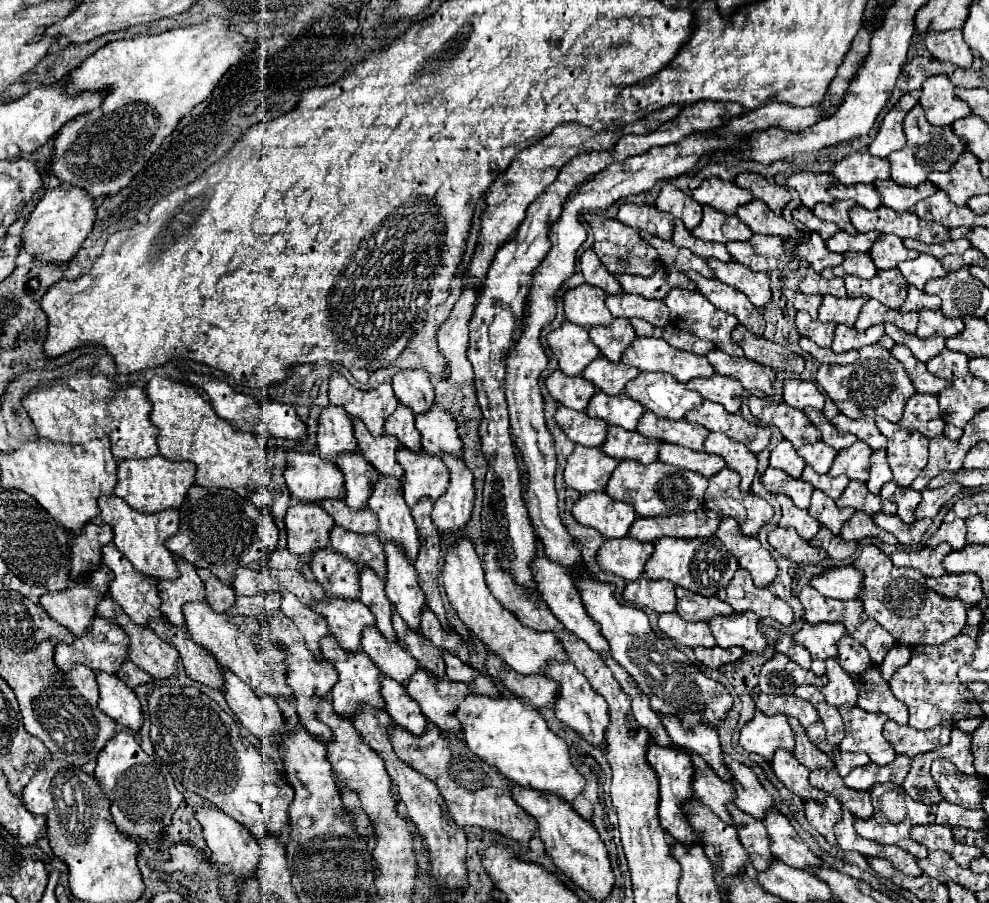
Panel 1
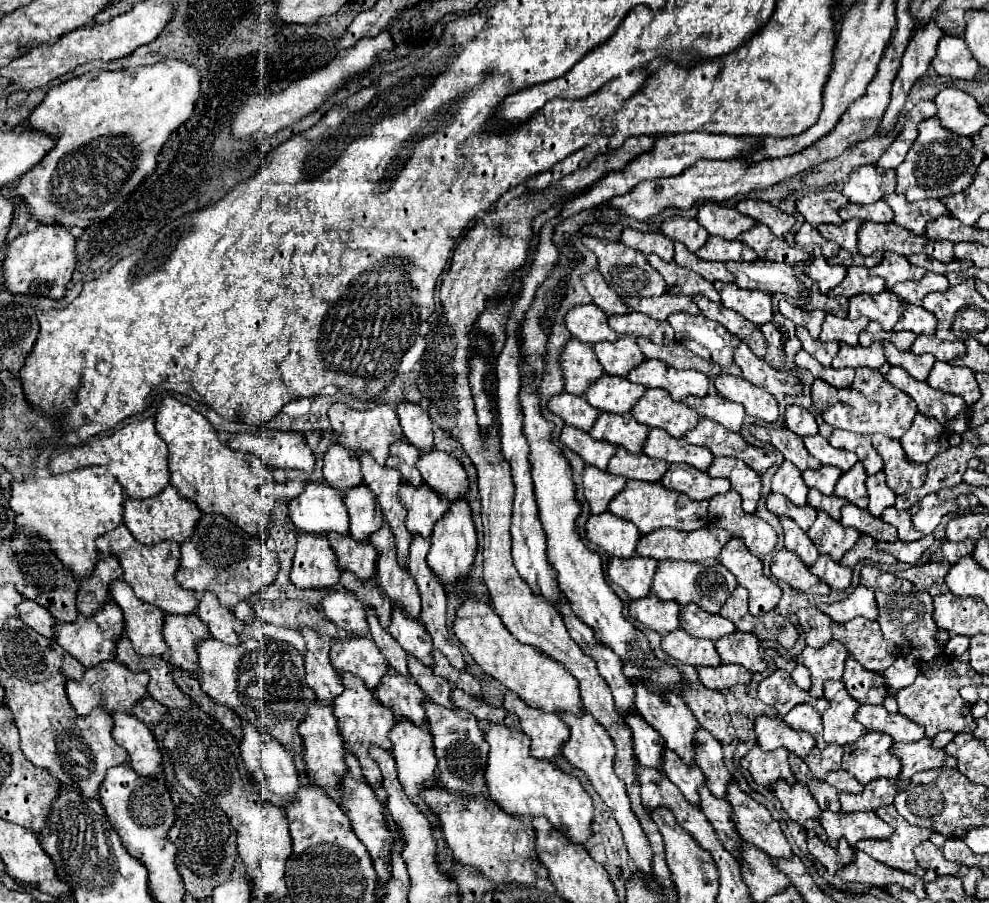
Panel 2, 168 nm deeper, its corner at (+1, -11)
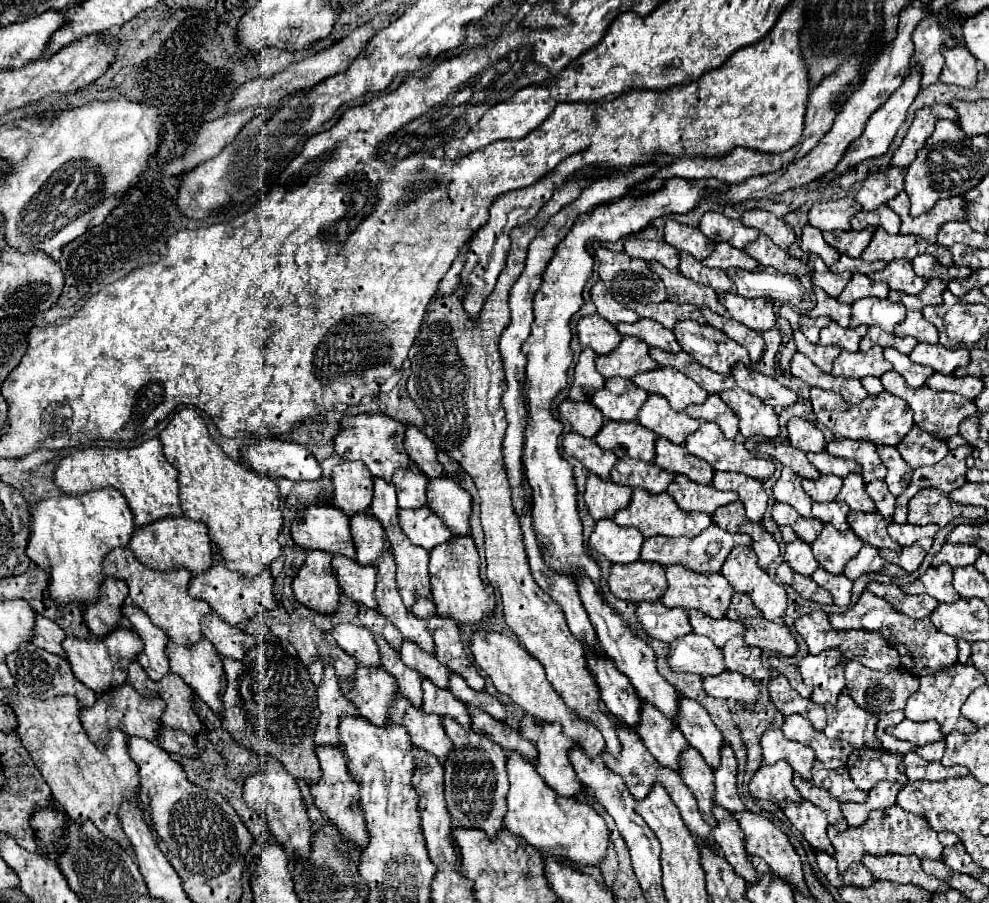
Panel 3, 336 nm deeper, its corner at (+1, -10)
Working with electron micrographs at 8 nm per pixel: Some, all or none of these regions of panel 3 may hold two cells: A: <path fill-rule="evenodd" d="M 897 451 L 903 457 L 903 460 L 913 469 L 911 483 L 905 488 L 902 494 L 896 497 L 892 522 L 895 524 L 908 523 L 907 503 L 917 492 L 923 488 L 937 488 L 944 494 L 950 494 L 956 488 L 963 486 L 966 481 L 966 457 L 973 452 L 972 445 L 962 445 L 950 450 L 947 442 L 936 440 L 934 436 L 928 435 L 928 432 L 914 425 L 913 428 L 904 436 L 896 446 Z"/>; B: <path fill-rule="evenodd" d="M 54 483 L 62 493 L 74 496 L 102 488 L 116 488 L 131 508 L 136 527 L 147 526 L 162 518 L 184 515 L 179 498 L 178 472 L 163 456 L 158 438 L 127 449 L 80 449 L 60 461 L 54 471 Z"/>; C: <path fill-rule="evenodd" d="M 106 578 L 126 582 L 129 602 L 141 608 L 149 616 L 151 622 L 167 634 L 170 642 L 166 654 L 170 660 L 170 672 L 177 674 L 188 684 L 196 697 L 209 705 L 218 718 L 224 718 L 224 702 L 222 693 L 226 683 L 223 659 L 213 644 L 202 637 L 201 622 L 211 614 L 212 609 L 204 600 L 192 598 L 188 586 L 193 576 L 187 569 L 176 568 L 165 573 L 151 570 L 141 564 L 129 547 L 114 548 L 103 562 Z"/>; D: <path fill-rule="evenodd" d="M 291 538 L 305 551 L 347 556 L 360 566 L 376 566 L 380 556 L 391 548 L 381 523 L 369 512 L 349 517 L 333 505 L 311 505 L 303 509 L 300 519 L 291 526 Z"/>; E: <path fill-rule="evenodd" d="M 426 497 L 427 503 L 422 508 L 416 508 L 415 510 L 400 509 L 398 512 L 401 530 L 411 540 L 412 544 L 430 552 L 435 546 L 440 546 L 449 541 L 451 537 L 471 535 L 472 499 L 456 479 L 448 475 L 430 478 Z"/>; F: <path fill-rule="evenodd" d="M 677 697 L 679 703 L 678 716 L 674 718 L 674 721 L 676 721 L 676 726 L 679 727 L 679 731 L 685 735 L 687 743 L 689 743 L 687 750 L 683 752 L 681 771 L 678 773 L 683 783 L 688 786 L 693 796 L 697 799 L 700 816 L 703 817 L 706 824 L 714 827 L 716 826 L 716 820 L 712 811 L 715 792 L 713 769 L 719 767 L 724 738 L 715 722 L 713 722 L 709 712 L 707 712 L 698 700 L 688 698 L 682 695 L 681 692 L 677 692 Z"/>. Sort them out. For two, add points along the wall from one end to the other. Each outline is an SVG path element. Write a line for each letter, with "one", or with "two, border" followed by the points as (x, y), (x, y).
A: two, border (949, 449), (947, 454), (936, 463), (931, 465), (924, 464), (914, 468)
B: one
C: two, border (202, 637), (189, 647), (172, 640), (170, 641)
D: two, border (350, 517), (349, 529), (355, 548), (354, 558)
E: two, border (426, 504), (442, 521), (452, 536)
F: two, border (689, 745), (699, 753), (712, 769)

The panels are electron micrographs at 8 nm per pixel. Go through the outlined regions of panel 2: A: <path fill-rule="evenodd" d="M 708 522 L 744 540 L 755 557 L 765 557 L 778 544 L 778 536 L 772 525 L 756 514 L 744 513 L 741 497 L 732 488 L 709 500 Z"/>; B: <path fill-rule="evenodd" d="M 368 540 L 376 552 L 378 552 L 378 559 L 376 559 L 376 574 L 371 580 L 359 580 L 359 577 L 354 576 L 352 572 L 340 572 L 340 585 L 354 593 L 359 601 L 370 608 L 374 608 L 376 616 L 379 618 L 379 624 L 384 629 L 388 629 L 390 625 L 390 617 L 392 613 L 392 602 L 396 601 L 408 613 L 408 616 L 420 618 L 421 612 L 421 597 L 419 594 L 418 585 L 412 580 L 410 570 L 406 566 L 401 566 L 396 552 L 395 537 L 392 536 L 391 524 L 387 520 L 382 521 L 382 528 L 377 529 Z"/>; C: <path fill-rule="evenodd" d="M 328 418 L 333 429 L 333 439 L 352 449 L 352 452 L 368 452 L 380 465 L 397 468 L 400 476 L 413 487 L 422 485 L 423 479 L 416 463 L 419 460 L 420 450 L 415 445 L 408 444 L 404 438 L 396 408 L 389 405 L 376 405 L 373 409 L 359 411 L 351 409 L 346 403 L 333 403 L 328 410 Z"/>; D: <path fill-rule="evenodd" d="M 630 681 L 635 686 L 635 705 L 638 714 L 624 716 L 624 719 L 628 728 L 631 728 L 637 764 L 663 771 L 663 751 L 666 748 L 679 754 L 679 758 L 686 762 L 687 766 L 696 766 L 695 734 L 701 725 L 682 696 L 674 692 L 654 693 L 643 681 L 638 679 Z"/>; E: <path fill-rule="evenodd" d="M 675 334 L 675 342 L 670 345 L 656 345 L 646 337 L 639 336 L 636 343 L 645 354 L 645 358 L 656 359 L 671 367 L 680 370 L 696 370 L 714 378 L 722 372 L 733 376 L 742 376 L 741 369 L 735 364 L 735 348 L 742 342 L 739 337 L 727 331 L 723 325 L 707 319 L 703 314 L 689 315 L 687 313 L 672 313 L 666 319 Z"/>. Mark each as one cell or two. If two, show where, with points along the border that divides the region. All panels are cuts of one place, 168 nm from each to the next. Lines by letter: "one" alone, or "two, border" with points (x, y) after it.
A: one
B: two, border (374, 578), (383, 593), (392, 601)
C: two, border (403, 438), (399, 438), (389, 447), (385, 459), (386, 463)
D: two, border (637, 715), (659, 735), (665, 747)
E: two, border (675, 342), (688, 348), (698, 356), (713, 361), (722, 371)

